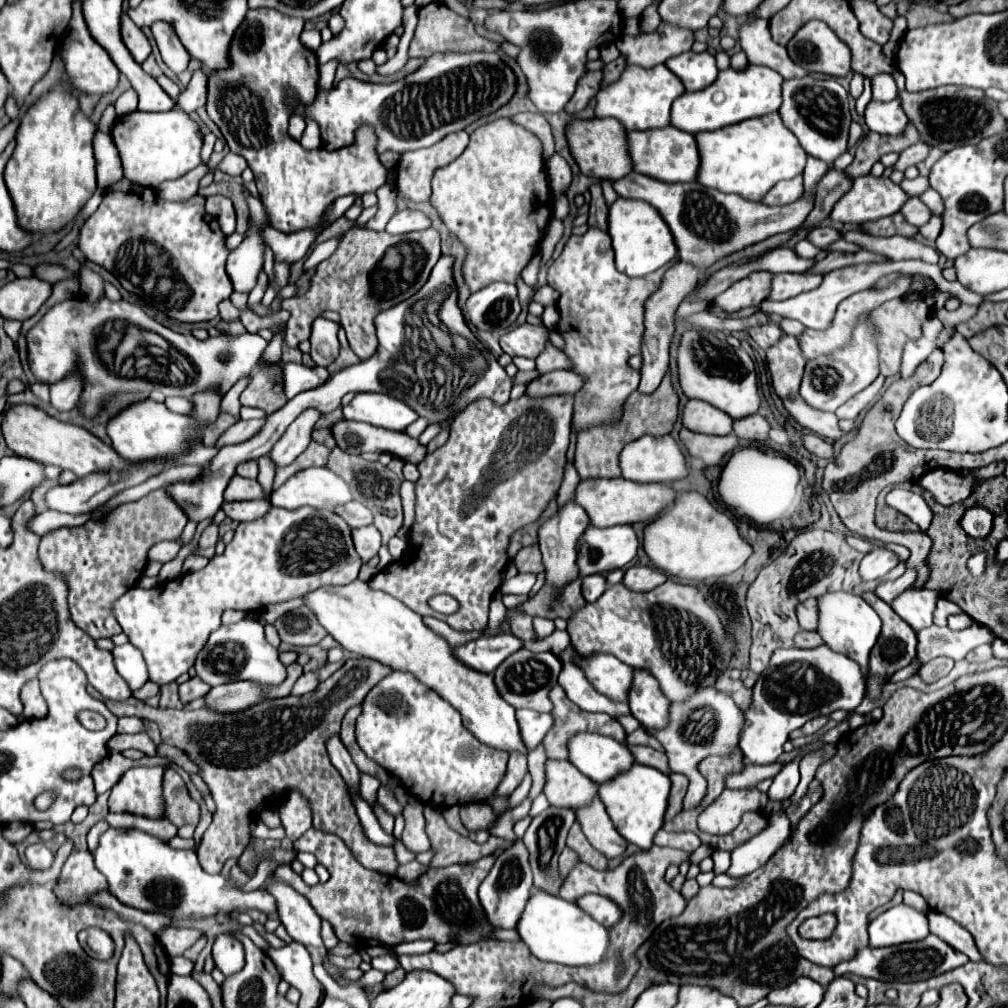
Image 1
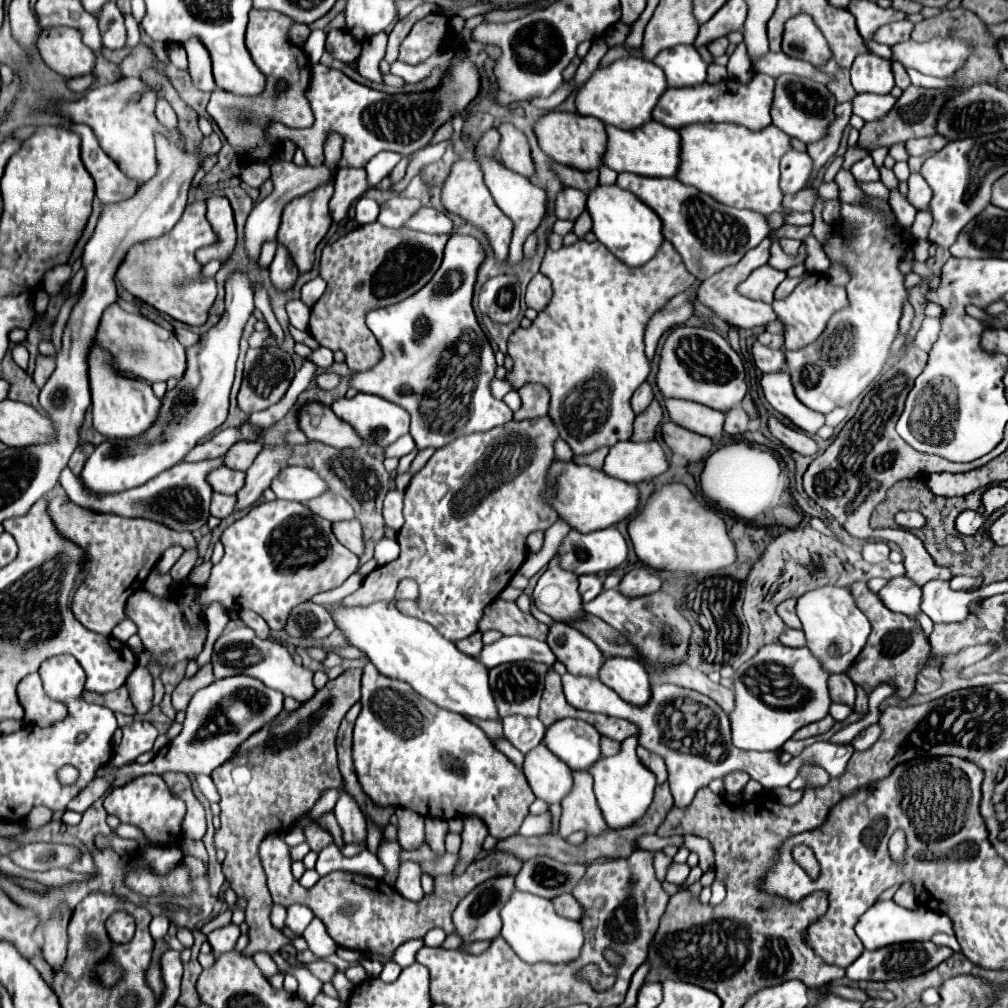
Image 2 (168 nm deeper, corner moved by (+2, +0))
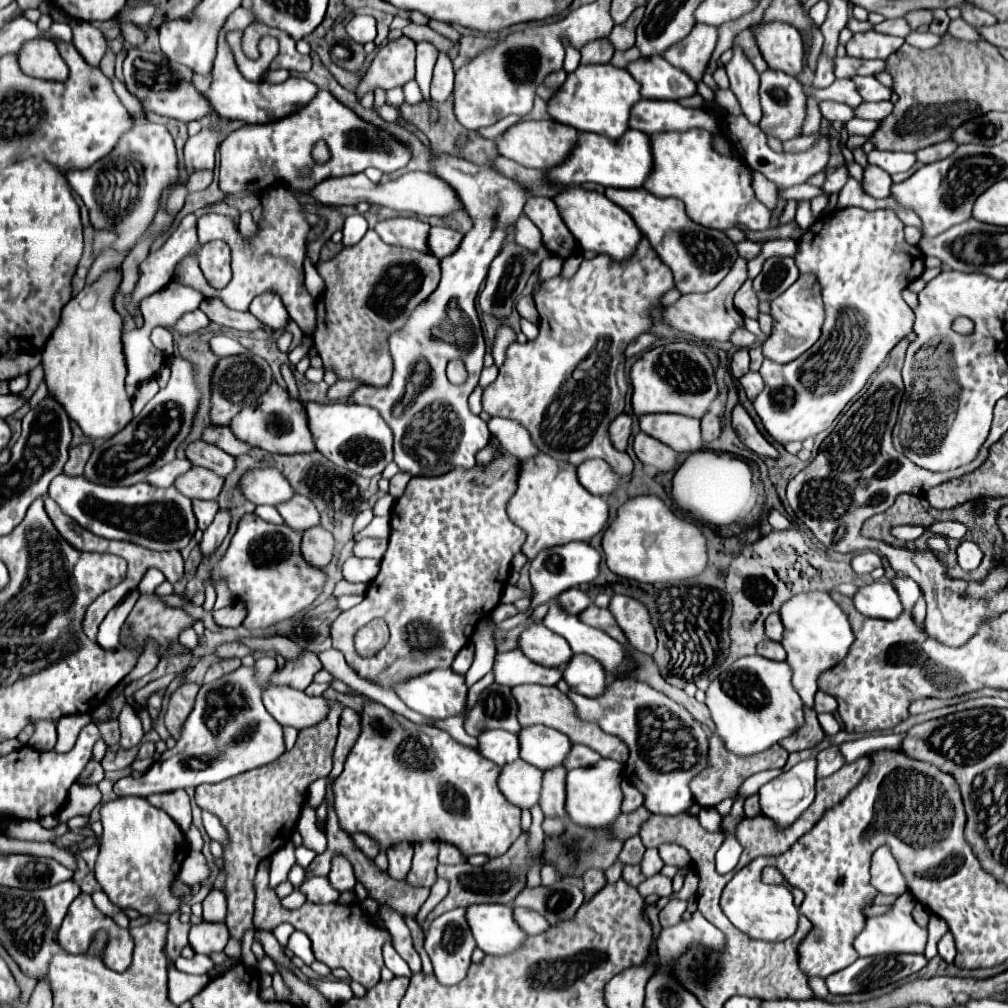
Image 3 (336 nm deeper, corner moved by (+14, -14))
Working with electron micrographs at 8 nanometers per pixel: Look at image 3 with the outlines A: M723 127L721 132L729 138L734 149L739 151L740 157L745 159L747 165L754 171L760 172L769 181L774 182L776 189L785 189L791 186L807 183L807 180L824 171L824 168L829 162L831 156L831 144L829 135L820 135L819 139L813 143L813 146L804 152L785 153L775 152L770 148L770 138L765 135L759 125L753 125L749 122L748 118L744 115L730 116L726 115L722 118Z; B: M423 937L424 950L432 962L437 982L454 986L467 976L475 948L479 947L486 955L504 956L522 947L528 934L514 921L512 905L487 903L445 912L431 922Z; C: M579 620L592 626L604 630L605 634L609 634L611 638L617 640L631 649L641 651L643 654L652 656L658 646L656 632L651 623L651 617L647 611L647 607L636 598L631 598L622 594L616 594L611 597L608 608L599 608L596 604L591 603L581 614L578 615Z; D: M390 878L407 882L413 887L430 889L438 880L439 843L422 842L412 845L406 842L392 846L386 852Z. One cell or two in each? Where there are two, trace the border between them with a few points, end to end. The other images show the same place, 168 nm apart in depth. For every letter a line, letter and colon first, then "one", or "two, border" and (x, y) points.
A: one
B: two, border (466, 909), (464, 918), (478, 946)
C: two, border (608, 608), (611, 616), (624, 634), (627, 645)
D: two, border (414, 845), (410, 867), (404, 875), (404, 880)

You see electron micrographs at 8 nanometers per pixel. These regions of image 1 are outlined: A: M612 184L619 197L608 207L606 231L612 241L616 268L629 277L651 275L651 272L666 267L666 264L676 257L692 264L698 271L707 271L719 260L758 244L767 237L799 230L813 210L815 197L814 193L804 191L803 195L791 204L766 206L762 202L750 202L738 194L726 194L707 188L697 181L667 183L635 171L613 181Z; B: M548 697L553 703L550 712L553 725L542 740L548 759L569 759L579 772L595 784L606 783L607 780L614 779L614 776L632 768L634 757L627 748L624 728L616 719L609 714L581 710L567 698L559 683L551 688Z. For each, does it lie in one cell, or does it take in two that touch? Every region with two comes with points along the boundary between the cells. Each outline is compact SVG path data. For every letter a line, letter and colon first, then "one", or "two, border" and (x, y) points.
A: two, border (619, 197), (647, 201), (656, 210), (672, 233), (678, 256)
B: two, border (625, 743), (594, 731), (576, 732), (569, 738), (566, 744), (568, 758)

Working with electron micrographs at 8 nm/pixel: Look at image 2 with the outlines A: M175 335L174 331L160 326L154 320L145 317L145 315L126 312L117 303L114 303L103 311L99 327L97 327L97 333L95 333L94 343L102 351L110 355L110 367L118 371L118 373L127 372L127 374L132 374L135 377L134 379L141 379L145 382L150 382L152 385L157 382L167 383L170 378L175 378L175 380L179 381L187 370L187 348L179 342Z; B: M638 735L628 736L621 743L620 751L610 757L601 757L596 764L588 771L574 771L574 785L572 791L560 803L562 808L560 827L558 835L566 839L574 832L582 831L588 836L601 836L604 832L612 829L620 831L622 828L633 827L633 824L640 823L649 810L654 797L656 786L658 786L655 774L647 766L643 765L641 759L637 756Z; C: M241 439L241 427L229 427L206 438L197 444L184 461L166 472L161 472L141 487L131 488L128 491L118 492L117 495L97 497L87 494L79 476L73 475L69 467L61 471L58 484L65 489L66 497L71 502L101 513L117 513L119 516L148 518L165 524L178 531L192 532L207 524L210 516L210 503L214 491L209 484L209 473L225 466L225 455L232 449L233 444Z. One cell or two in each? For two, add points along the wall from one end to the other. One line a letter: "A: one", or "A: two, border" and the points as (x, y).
A: one
B: two, border (589, 771), (593, 779), (595, 799), (604, 817), (604, 821), (610, 828)
C: two, border (224, 455), (198, 461), (183, 461)

